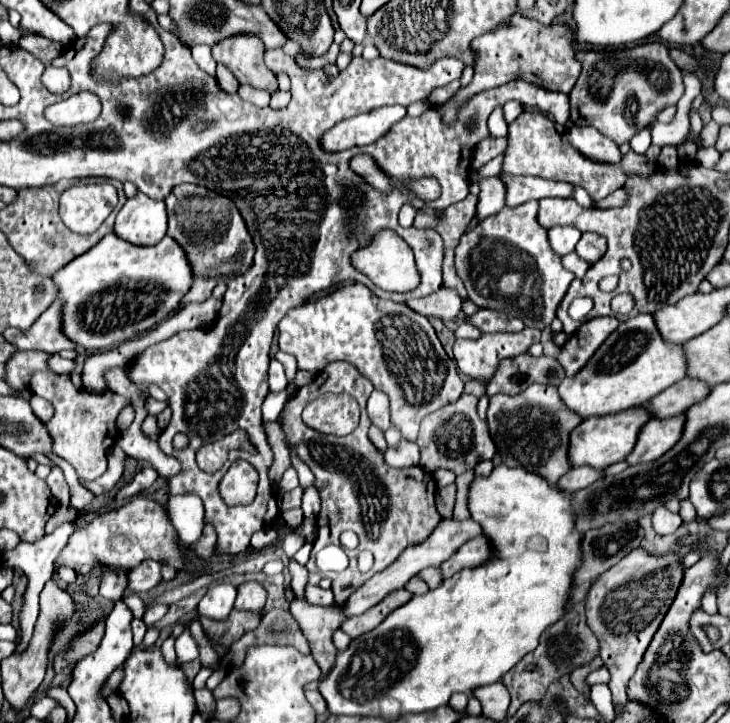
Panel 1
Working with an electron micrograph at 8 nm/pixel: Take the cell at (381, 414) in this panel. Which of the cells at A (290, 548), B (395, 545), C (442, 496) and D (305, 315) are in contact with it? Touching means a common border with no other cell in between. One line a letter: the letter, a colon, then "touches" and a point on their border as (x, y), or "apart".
A: apart
B: touches (366, 409)
C: apart
D: touches (389, 403)

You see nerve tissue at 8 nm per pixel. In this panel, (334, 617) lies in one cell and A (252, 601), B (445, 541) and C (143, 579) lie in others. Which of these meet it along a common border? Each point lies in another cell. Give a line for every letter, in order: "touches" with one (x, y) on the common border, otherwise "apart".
A: apart
B: touches (343, 611)
C: apart

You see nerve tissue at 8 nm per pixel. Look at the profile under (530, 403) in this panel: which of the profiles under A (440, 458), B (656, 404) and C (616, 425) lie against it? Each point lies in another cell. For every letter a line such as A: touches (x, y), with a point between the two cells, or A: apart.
A: touches (491, 436)
B: apart
C: touches (568, 444)

